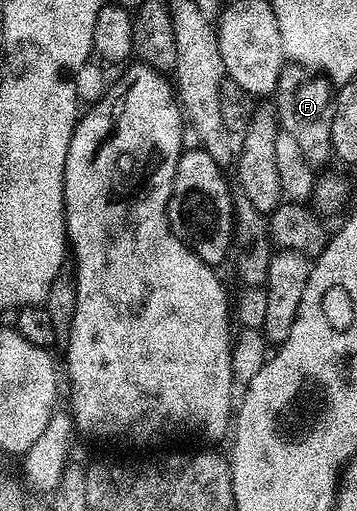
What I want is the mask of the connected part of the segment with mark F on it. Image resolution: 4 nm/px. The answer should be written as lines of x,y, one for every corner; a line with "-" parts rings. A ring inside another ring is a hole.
285,62
282,73
278,77
278,85
274,92
274,106
276,118
280,121
280,129
283,134
294,137
298,149
302,149
302,157
313,169
320,169
327,159
333,158
332,153
332,122
334,121
334,109
336,101
334,98
334,87
323,74
315,75
304,67
299,67
299,62

